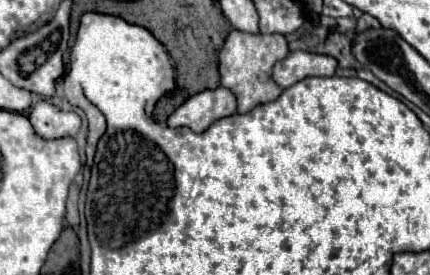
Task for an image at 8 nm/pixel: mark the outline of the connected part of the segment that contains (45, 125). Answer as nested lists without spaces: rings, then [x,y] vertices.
[[[38,101],[28,109],[28,119],[34,131],[44,139],[56,139],[76,135],[80,129],[80,117],[74,111],[56,109],[48,101]]]

